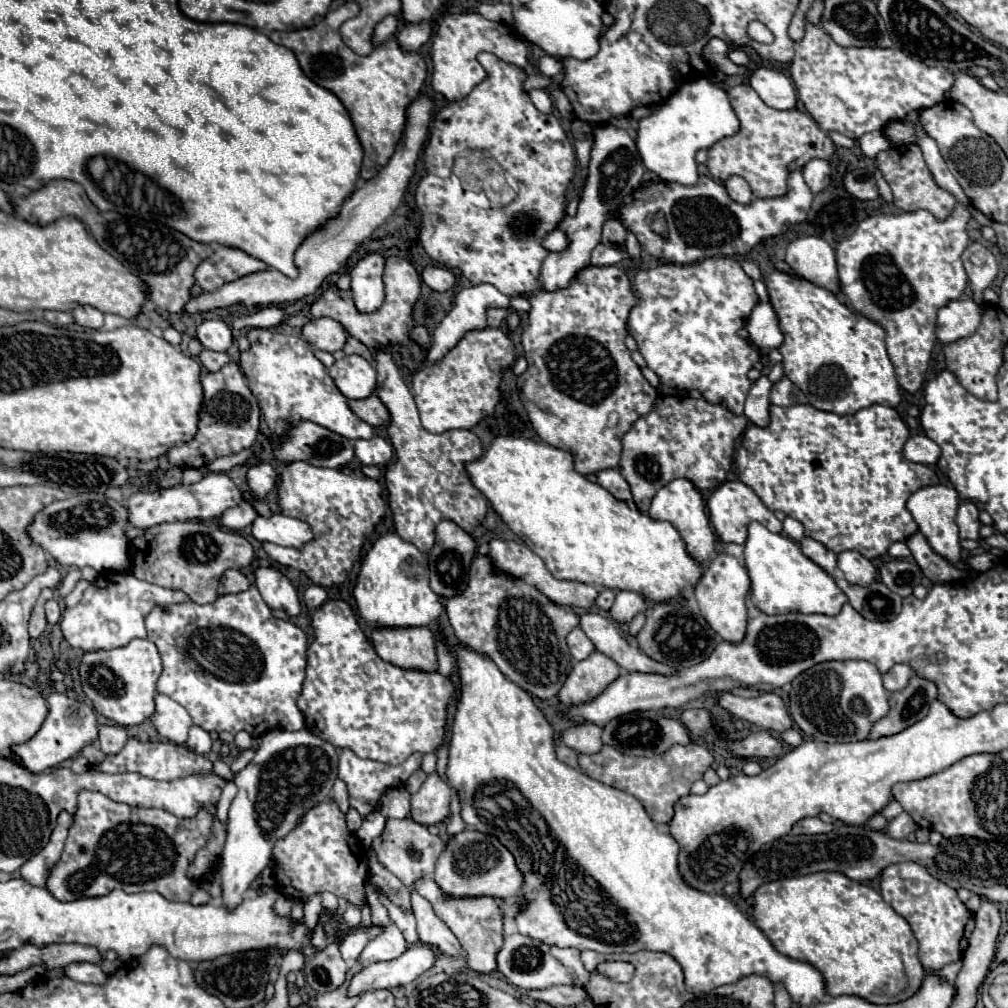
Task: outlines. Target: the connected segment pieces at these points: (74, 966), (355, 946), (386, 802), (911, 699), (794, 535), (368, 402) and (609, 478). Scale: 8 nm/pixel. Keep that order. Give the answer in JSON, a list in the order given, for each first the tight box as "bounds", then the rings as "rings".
[{"bounds":[63,963,107,985],"rings":[[[71,963],[67,967],[63,967],[63,973],[79,983],[95,983],[95,985],[103,985],[107,981],[107,975],[101,971],[99,965],[91,965],[91,963]]]},{"bounds":[341,927,381,961],"rings":[[[367,927],[367,929],[357,929],[349,935],[345,935],[343,943],[341,943],[341,955],[345,961],[355,961],[359,959],[359,953],[363,951],[363,947],[367,945],[369,939],[373,939],[381,929],[379,927]]]},{"bounds":[379,789,411,819],"rings":[[[389,789],[379,803],[379,813],[387,819],[405,819],[409,817],[409,799],[411,795],[407,789]]]},{"bounds":[869,675,937,739],"rings":[[[913,675],[905,689],[891,693],[891,697],[889,697],[891,709],[889,709],[887,717],[879,719],[871,727],[869,739],[901,733],[915,721],[921,721],[927,715],[927,711],[935,699],[937,699],[937,687],[931,681]]]},{"bounds":[783,517,803,541],"rings":[[[787,517],[787,519],[783,521],[783,533],[785,533],[787,537],[791,537],[793,541],[801,541],[801,539],[803,539],[803,525],[801,525],[797,519]]]},{"bounds":[349,395,389,427],"rings":[[[371,395],[367,399],[359,399],[359,401],[349,401],[349,407],[359,419],[369,423],[371,427],[379,427],[389,421],[389,411],[377,395]]]},{"bounds":[597,469,631,501],"rings":[[[605,469],[597,475],[597,483],[607,489],[613,497],[617,497],[619,501],[629,501],[631,499],[631,491],[627,481],[621,477],[621,473],[617,469]]]}]

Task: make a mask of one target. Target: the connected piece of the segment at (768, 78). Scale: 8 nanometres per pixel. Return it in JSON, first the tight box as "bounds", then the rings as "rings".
{"bounds":[751,67,797,109],"rings":[[[767,67],[753,71],[751,87],[757,91],[763,103],[773,109],[795,109],[797,107],[795,87],[781,71],[767,69]]]}

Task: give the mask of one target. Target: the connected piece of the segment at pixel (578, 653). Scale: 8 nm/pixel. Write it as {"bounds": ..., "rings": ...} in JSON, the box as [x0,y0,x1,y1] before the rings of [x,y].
{"bounds":[567,627,595,661],"rings":[[[577,627],[567,635],[567,645],[569,645],[569,653],[573,659],[581,661],[585,659],[589,653],[595,651],[595,645],[589,641],[589,637]]]}

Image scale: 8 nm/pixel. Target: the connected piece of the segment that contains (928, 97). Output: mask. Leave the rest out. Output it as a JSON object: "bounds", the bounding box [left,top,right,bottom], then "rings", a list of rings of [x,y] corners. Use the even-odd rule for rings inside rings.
{"bounds":[791,25,953,139],"rings":[[[805,25],[805,37],[795,43],[795,59],[791,63],[791,77],[797,87],[799,99],[807,111],[825,131],[837,131],[851,139],[859,139],[865,133],[879,131],[895,119],[903,119],[911,109],[923,109],[937,105],[945,99],[945,93],[953,85],[949,73],[923,73],[921,63],[915,63],[901,49],[871,49],[871,47],[841,47],[821,27]]]}

